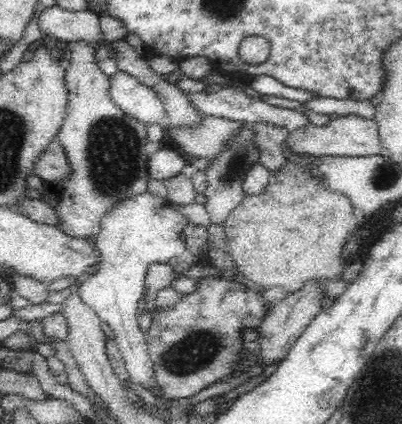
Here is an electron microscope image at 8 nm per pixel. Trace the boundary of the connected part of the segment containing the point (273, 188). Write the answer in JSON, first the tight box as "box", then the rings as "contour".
{"box":[223,162,359,295],"contour":[[[285,162],[278,173],[269,174],[266,189],[258,195],[245,196],[223,226],[228,253],[247,285],[260,292],[282,288],[288,295],[294,295],[306,287],[306,282],[320,284],[340,275],[344,269],[344,248],[352,243],[359,223],[352,204],[344,194],[330,192],[320,180],[306,174],[302,166]]]}

